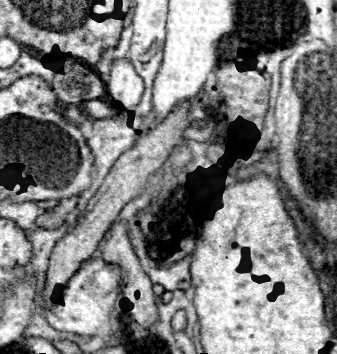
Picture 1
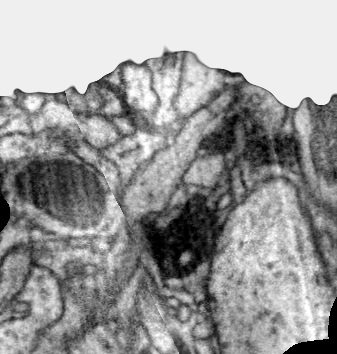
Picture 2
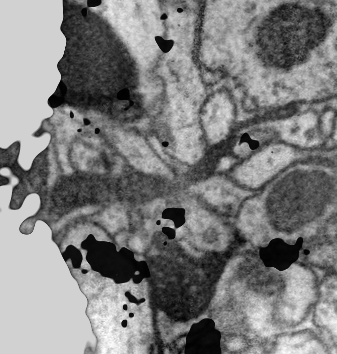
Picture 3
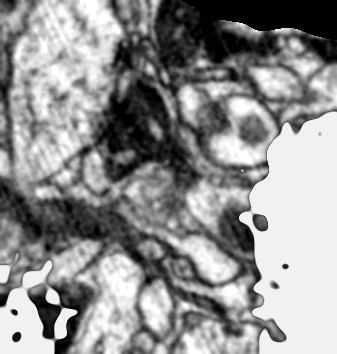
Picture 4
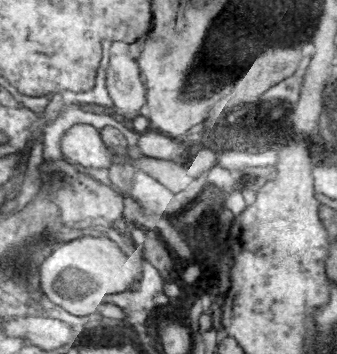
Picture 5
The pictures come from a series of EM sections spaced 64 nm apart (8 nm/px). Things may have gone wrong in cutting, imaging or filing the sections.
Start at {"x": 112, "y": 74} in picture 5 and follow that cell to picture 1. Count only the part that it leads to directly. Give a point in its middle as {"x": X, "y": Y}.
{"x": 127, "y": 89}

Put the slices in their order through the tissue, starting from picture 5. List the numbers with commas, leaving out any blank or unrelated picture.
5, 4, 3, 2, 1

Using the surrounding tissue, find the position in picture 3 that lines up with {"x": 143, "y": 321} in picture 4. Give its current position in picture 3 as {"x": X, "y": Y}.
{"x": 210, "y": 92}

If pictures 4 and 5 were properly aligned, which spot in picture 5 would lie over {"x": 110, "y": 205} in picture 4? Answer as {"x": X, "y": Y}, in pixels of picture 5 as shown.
{"x": 207, "y": 162}

